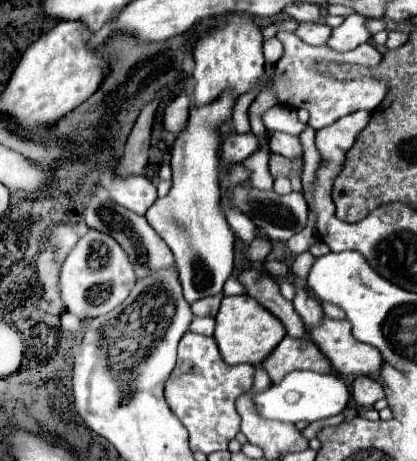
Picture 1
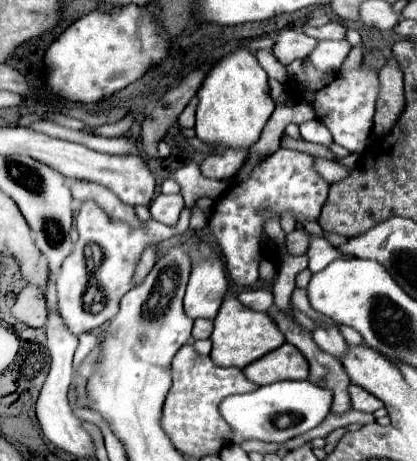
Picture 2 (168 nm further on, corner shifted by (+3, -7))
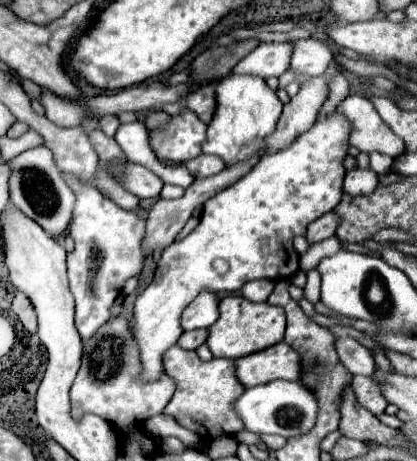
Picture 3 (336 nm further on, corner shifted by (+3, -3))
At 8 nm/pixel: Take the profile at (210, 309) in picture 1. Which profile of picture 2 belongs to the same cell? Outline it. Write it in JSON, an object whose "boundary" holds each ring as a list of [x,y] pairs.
{"boundary":[[[195,320],[193,338],[209,338],[213,332],[213,320]]]}

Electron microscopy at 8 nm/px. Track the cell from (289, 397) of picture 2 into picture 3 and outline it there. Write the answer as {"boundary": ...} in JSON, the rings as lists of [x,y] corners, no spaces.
{"boundary":[[[273,380],[255,388],[247,388],[245,394],[235,402],[235,410],[245,422],[245,428],[255,434],[279,434],[285,438],[305,434],[313,428],[317,418],[317,400],[311,390],[301,382]]]}

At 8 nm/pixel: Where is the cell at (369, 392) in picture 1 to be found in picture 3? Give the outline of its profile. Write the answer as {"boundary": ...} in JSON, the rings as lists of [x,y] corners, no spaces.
{"boundary":[[[355,376],[353,378],[353,384],[351,384],[355,396],[357,396],[357,402],[367,408],[369,412],[373,412],[375,416],[377,414],[383,414],[385,408],[389,406],[389,402],[385,400],[383,392],[381,392],[381,386],[379,382],[371,380],[371,378],[365,378],[365,376]]]}

